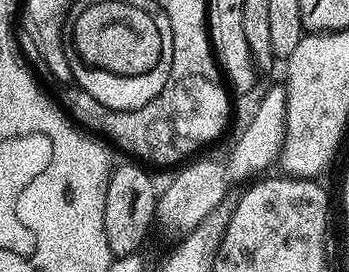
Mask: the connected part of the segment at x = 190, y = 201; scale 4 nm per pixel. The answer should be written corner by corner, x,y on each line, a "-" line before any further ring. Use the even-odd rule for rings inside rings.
283,86
272,87
264,95
264,100
252,115
252,120
244,127
244,132
236,139
232,152
228,155
228,171
212,159
200,159
197,163
181,166
176,176
159,192
156,201
155,226
166,238
172,241
190,234
206,213
210,213
223,195
229,192
228,175
240,179
250,175
259,176
268,166
275,164
279,158
281,145
284,142
284,121
286,119
287,90

